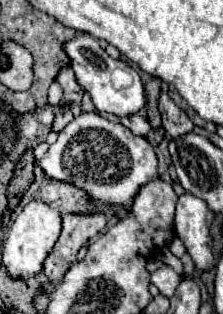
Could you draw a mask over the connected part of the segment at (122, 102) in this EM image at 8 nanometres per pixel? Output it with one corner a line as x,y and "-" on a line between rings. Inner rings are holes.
85,33
79,39
69,41
65,45
65,51
67,51
69,59
71,59
71,67
73,67
75,75
77,75
77,83
91,95
97,111
105,111
105,113
113,113
117,117
125,117
125,115
133,115
133,113
137,113
139,109
145,107
147,99
145,99
145,91
143,91
143,83
139,79
139,73
131,65
127,65
125,61
109,57
95,37
-
115,71
127,73
127,79
121,81
119,87
113,81
-
129,75
131,75
131,81
129,81

